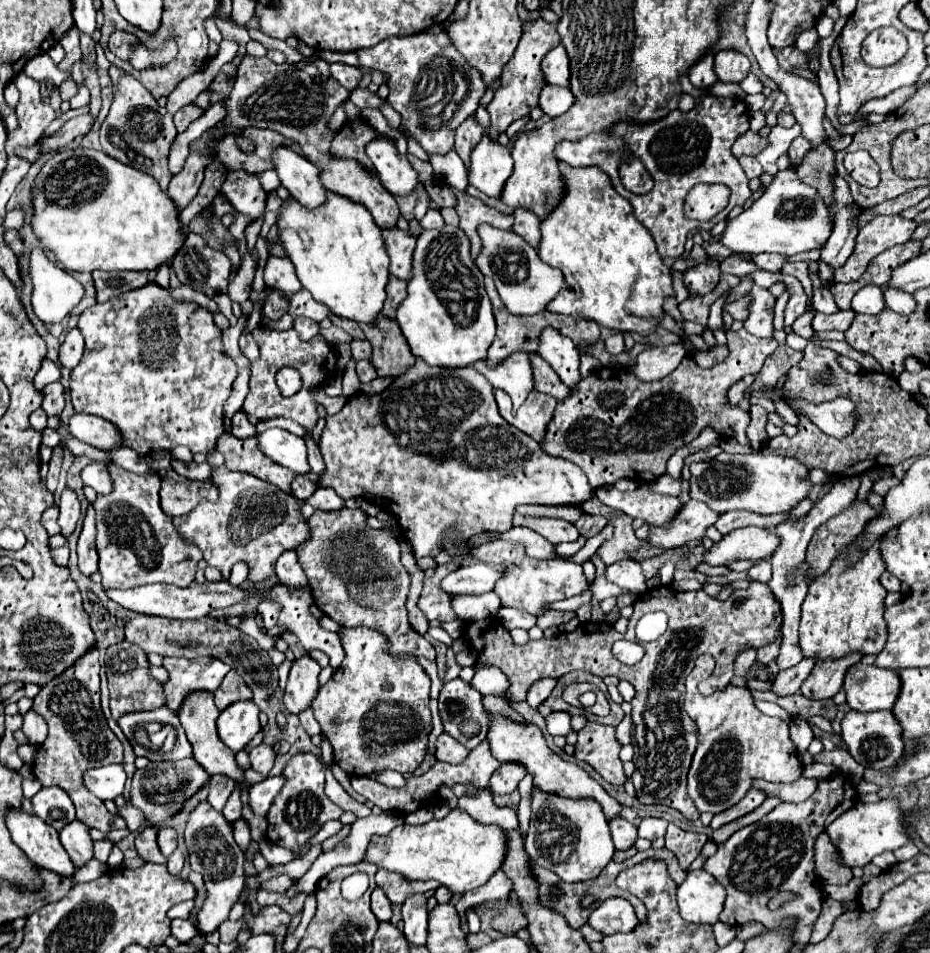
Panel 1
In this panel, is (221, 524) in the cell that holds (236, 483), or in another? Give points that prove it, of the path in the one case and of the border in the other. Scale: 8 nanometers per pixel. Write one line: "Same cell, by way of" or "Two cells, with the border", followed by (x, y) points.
Same cell, by way of (223, 504)

